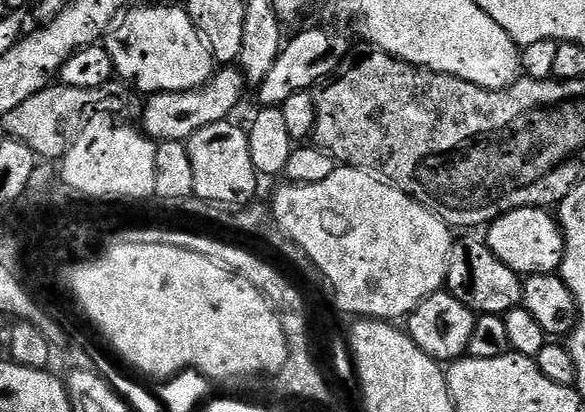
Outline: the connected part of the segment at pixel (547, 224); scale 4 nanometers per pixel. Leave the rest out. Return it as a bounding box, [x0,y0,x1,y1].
[487,207,565,277]

